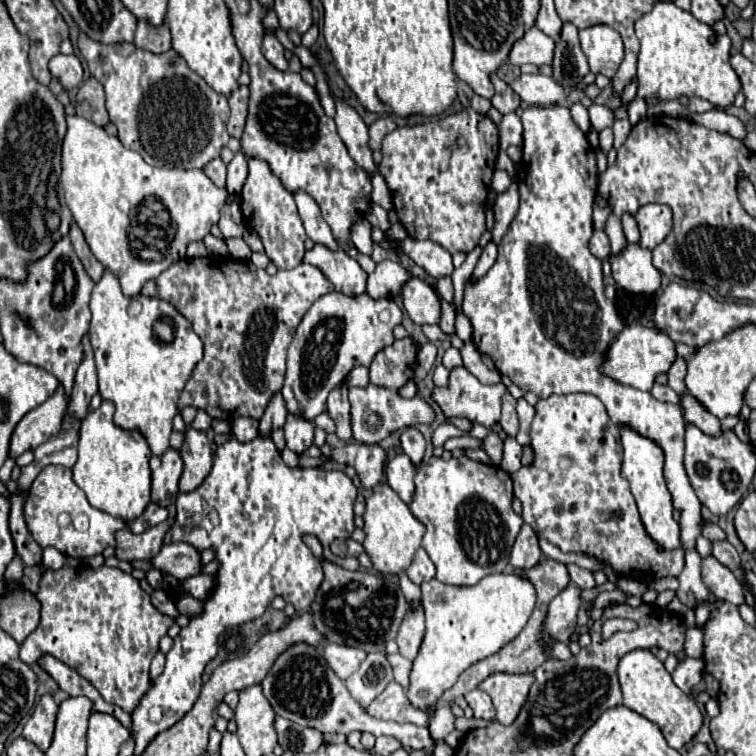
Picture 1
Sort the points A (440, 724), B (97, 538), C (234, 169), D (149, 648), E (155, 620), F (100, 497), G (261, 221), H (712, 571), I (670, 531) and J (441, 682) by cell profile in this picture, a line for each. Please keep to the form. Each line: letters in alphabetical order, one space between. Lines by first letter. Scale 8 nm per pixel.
A
B
C
D E
F
G
H
I
J

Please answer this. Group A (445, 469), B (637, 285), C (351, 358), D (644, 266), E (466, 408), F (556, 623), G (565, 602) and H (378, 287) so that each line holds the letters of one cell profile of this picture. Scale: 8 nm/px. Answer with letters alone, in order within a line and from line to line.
A
B D
C
E
F G
H

